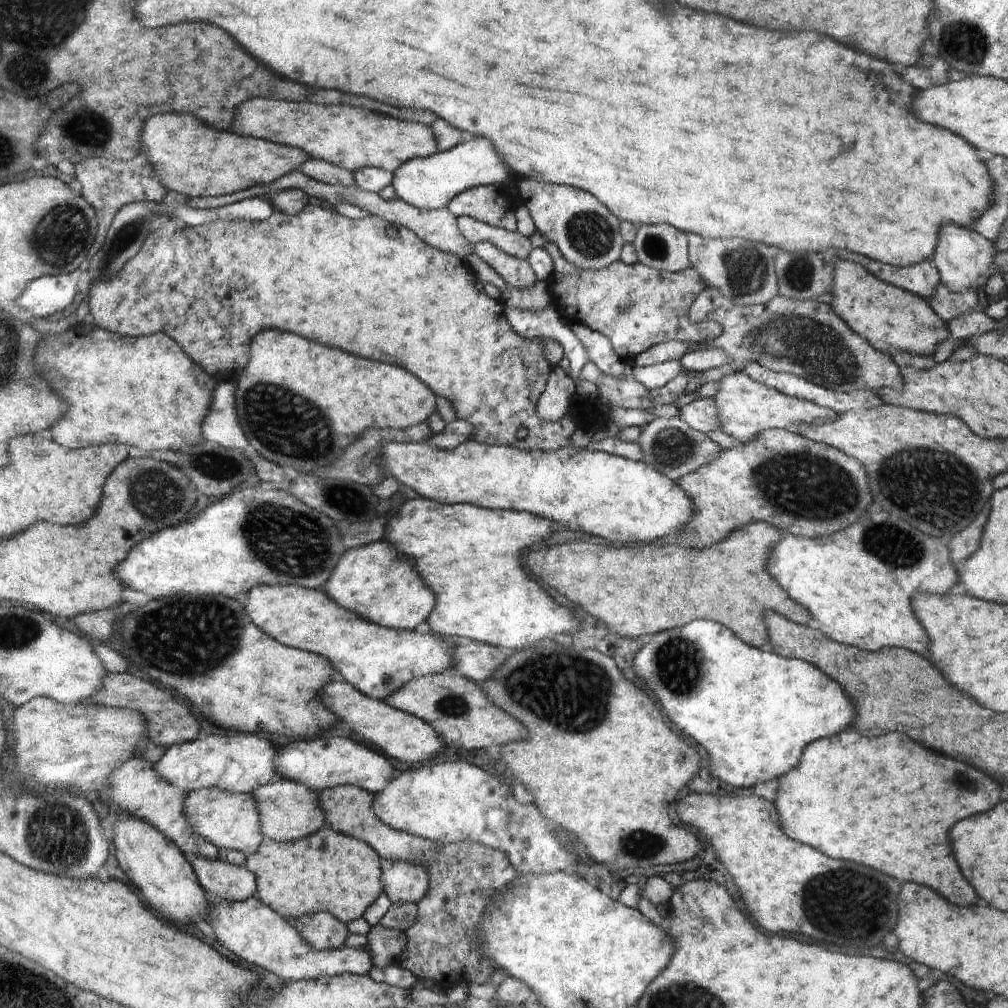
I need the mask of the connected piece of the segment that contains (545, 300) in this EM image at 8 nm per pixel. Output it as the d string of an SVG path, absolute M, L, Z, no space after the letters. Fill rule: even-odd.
M537 278L536 281L525 289L506 287L500 293L499 298L511 309L539 311L550 305L550 296L552 295L546 281Z

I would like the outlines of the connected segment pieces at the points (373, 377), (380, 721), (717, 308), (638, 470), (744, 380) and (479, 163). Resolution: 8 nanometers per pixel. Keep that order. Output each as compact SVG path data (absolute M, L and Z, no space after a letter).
M265 330L262 334L258 334L254 338L254 342L250 346L250 362L247 364L246 370L236 379L238 383L238 420L243 430L243 435L248 439L248 442L254 446L258 454L270 462L275 462L284 466L291 474L309 474L316 473L319 469L326 469L333 463L336 463L342 456L345 456L350 450L350 442L354 443L357 437L360 437L366 428L392 428L405 429L428 420L428 417L437 410L436 408L436 394L434 390L430 390L426 384L422 384L414 374L406 372L400 366L394 364L380 364L374 360L364 360L352 354L346 354L342 350L336 348L328 348L322 344L316 344L312 340L300 338L296 334L288 334L288 332L278 332L278 330Z
M330 681L323 689L321 699L341 718L341 722L346 722L356 734L378 746L386 757L416 764L435 758L442 751L444 742L430 723L416 715L398 710L386 701L370 698L348 681Z
M706 288L696 298L690 310L690 320L711 321L720 324L721 333L708 344L722 349L727 354L727 362L732 368L741 368L747 362L757 362L767 369L795 374L814 384L847 393L855 390L874 390L882 387L899 391L903 383L902 370L893 358L872 346L861 334L858 334L827 303L813 300L792 300L778 294L765 305L739 305L728 300L717 288Z
M472 439L455 449L442 450L424 441L421 443L389 442L383 446L382 462L389 473L403 486L412 488L420 497L448 505L473 504L487 509L526 510L552 522L564 524L570 530L582 530L608 538L612 542L654 542L668 534L680 532L689 524L695 502L678 482L670 480L646 461L614 456L590 448L576 449L568 446L555 451L520 450L508 445L487 445Z
M742 371L722 379L719 393L711 399L714 399L719 410L719 430L727 432L742 444L754 441L766 429L796 432L799 425L825 425L837 421L839 417L835 410L764 386Z
M474 136L468 142L462 142L447 151L440 151L429 157L414 157L406 161L393 173L391 185L396 197L406 204L419 209L441 209L449 204L457 194L482 185L499 185L516 176L511 166L498 154L492 140Z

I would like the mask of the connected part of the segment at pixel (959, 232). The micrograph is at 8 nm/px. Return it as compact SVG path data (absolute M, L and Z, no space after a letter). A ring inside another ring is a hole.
M943 225L939 231L938 250L934 250L932 262L936 265L941 276L941 284L947 286L952 292L961 293L979 288L985 290L988 280L997 274L1002 274L994 264L994 255L997 246L976 231L958 225Z

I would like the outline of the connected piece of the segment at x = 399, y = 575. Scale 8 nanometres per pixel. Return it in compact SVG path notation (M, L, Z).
M384 539L345 552L329 577L324 592L339 605L354 611L354 614L360 615L363 619L396 630L414 631L416 627L425 625L437 606L435 592L419 575L413 560L401 553L394 543Z

